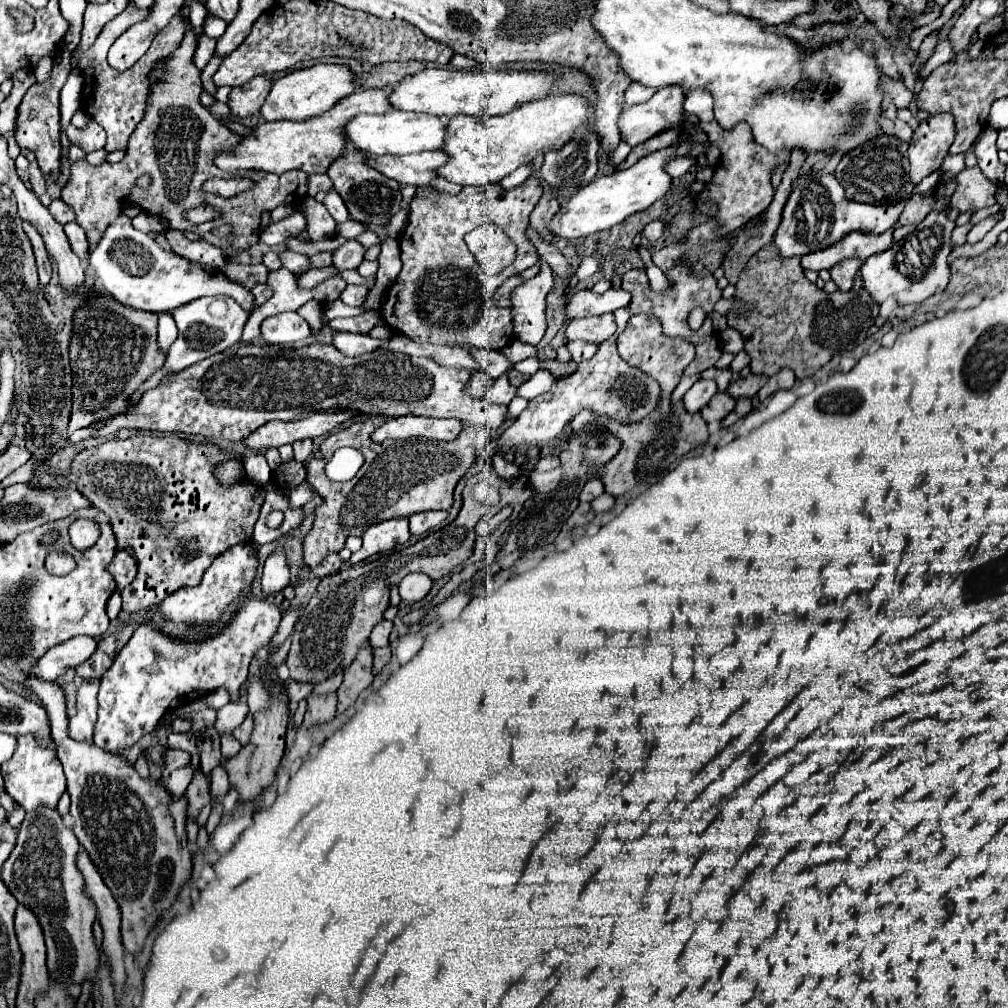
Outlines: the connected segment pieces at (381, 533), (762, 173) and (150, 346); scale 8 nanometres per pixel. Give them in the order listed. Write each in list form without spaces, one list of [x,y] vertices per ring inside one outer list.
[[[407,517],[375,523],[375,525],[367,527],[367,531],[361,537],[363,547],[349,557],[347,565],[357,565],[375,553],[391,551],[393,547],[409,541],[409,537],[411,537],[411,533],[409,533],[409,519]]]
[[[699,87],[697,91],[689,91],[687,99],[683,103],[683,109],[687,113],[693,113],[699,117],[699,127],[707,133],[709,141],[719,145],[721,149],[721,159],[723,163],[715,169],[715,175],[711,179],[711,183],[707,185],[707,189],[703,191],[705,197],[713,199],[719,205],[719,213],[717,213],[717,221],[721,225],[721,231],[731,231],[731,229],[739,229],[743,227],[749,219],[759,217],[769,203],[773,201],[775,189],[771,185],[771,175],[773,169],[789,163],[789,151],[765,151],[765,147],[753,143],[753,135],[749,131],[747,123],[737,123],[731,129],[721,129],[715,115],[713,115],[713,95],[711,91],[705,91],[703,87]]]
[[[97,285],[89,291],[95,293],[95,297],[73,313],[73,341],[69,341],[73,407],[65,439],[77,429],[127,413],[131,395],[165,363],[165,353],[157,345],[155,313],[129,309]]]

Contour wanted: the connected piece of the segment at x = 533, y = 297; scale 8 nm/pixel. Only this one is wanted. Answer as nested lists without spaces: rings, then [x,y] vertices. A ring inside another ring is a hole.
[[[543,263],[541,273],[513,291],[513,331],[515,338],[529,345],[537,345],[547,329],[545,321],[545,297],[551,291],[553,273]]]

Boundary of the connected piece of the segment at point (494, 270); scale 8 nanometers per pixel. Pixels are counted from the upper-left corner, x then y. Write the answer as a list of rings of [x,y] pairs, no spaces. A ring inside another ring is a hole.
[[[481,225],[473,229],[465,235],[465,241],[487,275],[499,275],[515,261],[515,243],[495,225]]]

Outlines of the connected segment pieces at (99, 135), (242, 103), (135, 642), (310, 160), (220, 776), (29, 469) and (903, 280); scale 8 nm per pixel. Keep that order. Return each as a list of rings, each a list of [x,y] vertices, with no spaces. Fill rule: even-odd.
[[[89,121],[87,129],[77,129],[73,127],[67,137],[73,143],[79,143],[83,151],[99,151],[105,147],[105,131],[101,125],[97,125],[95,121]]]
[[[259,75],[257,79],[231,89],[231,95],[227,101],[231,117],[243,119],[243,117],[255,115],[259,111],[261,103],[265,101],[265,95],[269,93],[269,85],[271,85],[271,81],[263,75]]]
[[[263,597],[243,599],[231,623],[201,641],[179,641],[151,623],[141,623],[121,653],[117,653],[105,677],[101,677],[93,743],[109,753],[123,753],[143,735],[151,733],[163,715],[175,711],[175,707],[189,705],[191,697],[197,701],[221,685],[229,689],[231,697],[237,697],[253,655],[271,641],[279,621],[279,599]]]
[[[367,89],[367,91],[357,91],[341,99],[337,107],[313,119],[259,123],[253,127],[249,135],[241,137],[239,145],[233,151],[219,151],[213,163],[215,167],[223,171],[255,169],[255,171],[267,171],[267,173],[285,173],[291,169],[301,169],[309,175],[325,174],[331,163],[335,161],[335,157],[341,155],[345,149],[345,135],[341,135],[345,123],[359,113],[387,113],[391,109],[387,99],[389,99],[389,91]]]
[[[219,763],[213,771],[211,771],[211,797],[223,801],[225,795],[229,791],[229,777],[227,771],[223,769],[223,765]]]
[[[37,459],[33,461],[27,461],[23,467],[19,467],[17,471],[13,471],[11,475],[7,475],[3,481],[1,481],[1,487],[9,487],[9,485],[15,485],[15,483],[27,483],[33,479],[33,473],[35,473],[35,463]]]
[[[929,213],[911,235],[907,235],[903,241],[893,243],[887,251],[871,255],[861,265],[863,287],[877,303],[883,303],[887,297],[895,297],[901,305],[921,303],[937,291],[943,291],[949,283],[947,257],[951,253],[953,227],[955,221],[949,221],[947,213]]]

